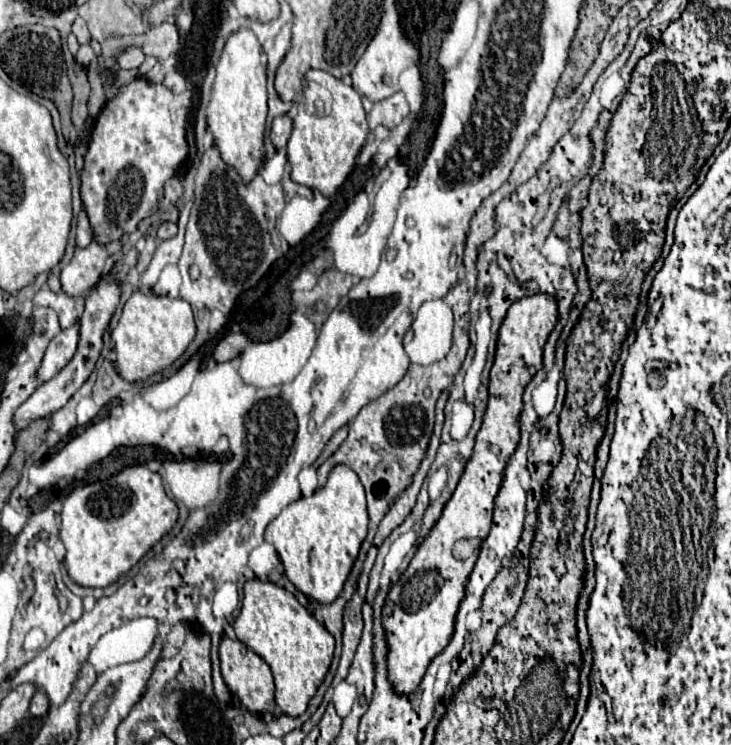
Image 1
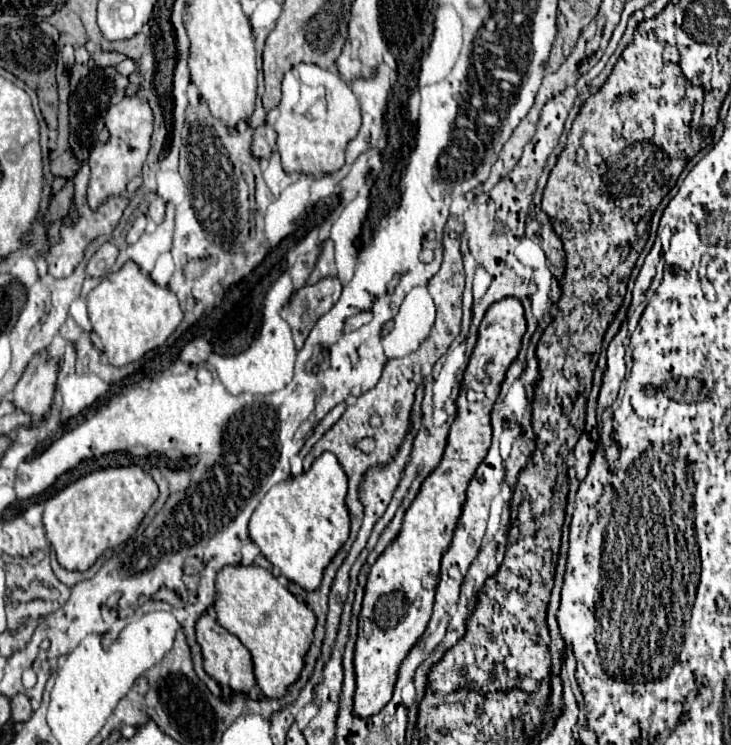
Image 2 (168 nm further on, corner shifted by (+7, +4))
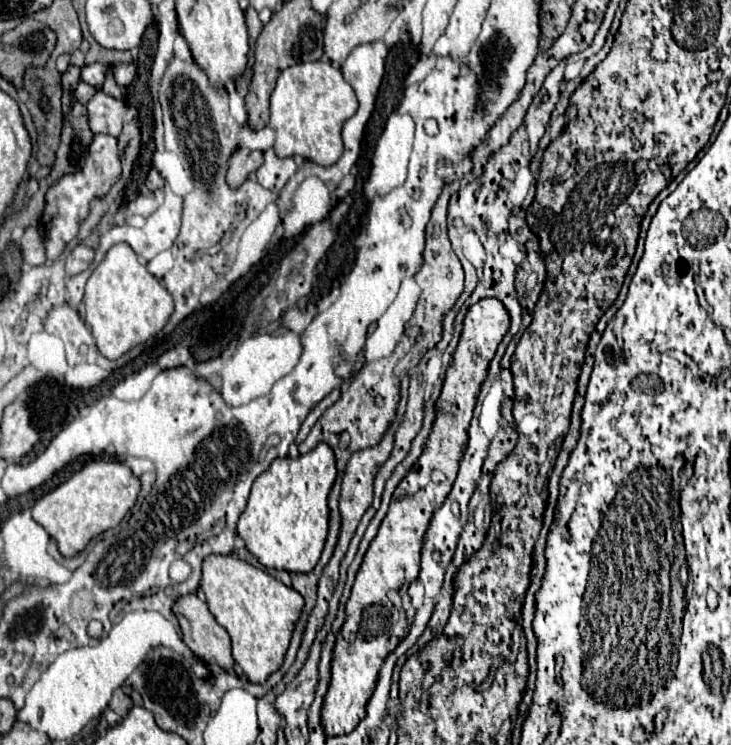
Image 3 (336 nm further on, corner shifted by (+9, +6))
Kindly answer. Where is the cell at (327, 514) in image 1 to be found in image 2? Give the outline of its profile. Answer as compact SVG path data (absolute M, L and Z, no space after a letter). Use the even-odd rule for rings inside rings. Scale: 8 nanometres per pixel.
M321 454L309 470L275 484L249 520L249 536L261 554L291 582L317 590L323 570L349 538L349 512L345 506L347 476L335 454Z

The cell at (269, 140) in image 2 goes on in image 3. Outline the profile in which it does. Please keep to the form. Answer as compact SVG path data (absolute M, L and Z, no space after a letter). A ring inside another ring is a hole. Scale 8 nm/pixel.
M239 148L239 150L235 150L235 154L231 156L227 182L229 182L233 188L237 188L237 186L243 184L243 180L249 178L249 174L255 172L261 164L263 164L263 154L261 154L261 152L251 152L249 148Z

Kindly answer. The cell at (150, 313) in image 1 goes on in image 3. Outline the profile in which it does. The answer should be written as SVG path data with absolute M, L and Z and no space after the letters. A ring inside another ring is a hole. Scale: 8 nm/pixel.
M117 244L107 252L105 260L87 280L83 302L87 310L85 322L91 326L99 352L109 360L121 358L135 346L159 334L175 310L167 288L137 260L127 244Z

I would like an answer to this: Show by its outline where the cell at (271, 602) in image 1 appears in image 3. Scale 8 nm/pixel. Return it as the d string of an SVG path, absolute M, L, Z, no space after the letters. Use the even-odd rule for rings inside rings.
M207 556L203 562L201 592L215 620L229 632L233 658L253 684L265 684L285 660L295 624L303 612L303 596L287 588L267 570L255 568L237 556Z

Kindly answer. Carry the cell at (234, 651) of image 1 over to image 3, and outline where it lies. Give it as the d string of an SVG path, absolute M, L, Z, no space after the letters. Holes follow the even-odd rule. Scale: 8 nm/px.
M187 594L187 596L177 600L173 612L179 620L179 626L181 626L181 632L183 632L183 642L191 648L191 652L197 658L201 658L205 664L215 664L215 666L231 672L233 666L235 666L235 660L233 660L233 654L231 654L231 638L229 638L227 630L217 624L217 620L209 612L205 600L201 600L197 594Z

